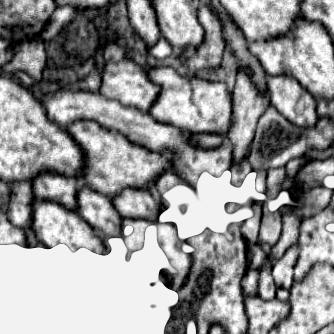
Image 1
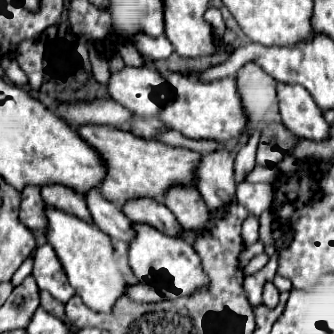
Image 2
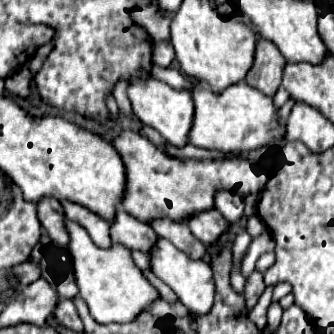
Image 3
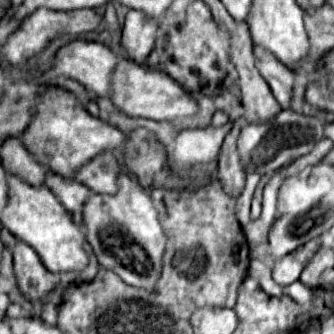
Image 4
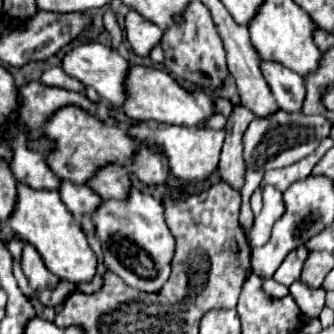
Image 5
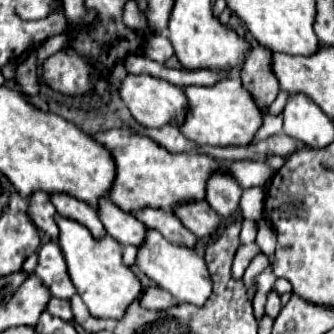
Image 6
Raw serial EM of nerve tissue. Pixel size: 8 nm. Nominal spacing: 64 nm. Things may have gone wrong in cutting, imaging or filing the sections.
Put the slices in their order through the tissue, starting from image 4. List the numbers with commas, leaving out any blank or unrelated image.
4, 5, 1, 2, 6, 3

